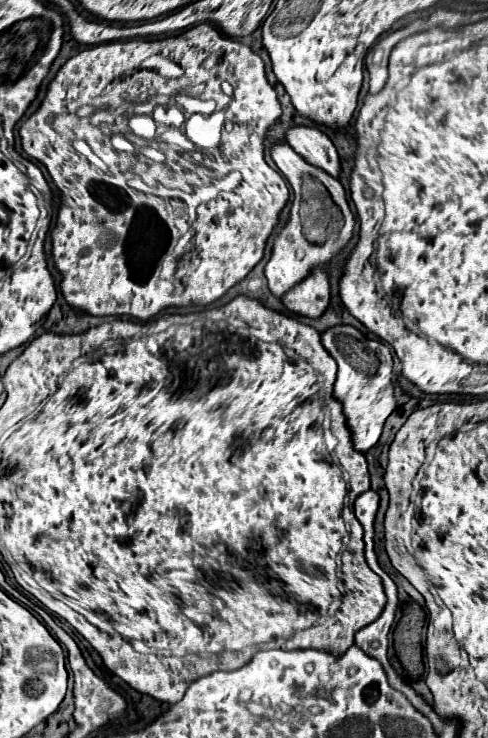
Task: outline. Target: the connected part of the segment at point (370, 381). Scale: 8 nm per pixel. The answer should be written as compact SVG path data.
M338 324L322 332L322 346L338 362L338 376L334 384L334 396L344 406L344 416L352 430L354 446L360 452L372 448L380 434L386 418L396 408L394 386L392 386L392 352L384 342L366 338L358 328L350 324Z

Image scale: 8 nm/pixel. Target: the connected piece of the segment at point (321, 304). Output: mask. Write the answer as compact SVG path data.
M314 268L314 272L310 272L304 280L300 280L282 296L282 302L290 312L308 318L318 318L326 310L328 300L330 300L328 276L318 268Z

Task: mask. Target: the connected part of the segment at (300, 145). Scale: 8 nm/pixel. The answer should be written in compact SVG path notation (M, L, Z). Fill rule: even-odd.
M292 126L286 130L286 142L304 156L310 164L322 166L330 176L338 178L340 160L332 140L320 128L306 128L306 126Z

